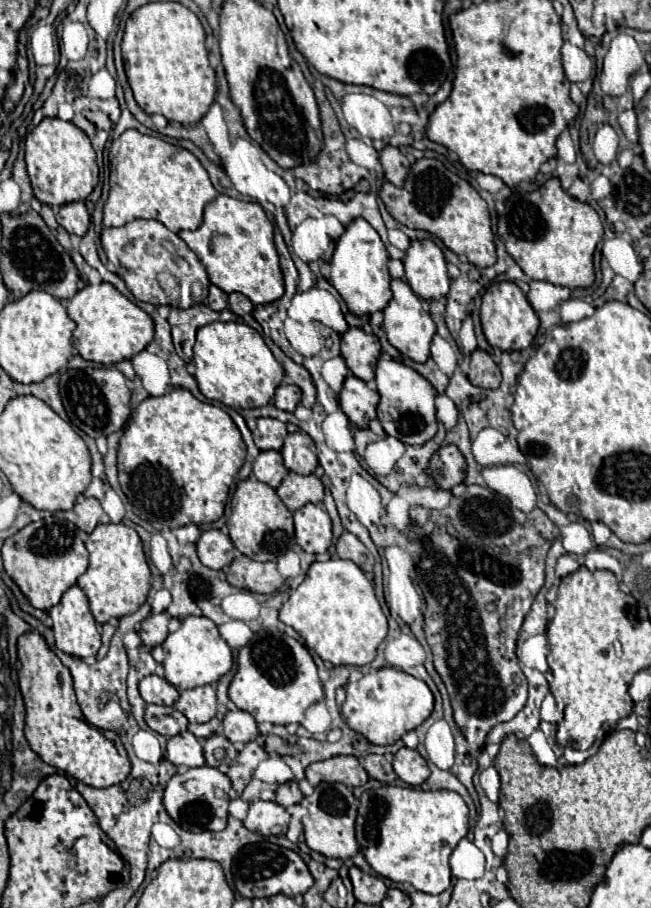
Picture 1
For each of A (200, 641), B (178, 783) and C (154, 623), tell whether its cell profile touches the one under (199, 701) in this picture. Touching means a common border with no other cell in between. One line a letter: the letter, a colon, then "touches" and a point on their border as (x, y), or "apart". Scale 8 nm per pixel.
A: touches (188, 688)
B: apart
C: apart

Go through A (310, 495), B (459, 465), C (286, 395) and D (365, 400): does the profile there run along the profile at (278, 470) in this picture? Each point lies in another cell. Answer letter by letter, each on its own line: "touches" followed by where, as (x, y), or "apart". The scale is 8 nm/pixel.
A: touches (282, 480)
B: apart
C: apart
D: apart

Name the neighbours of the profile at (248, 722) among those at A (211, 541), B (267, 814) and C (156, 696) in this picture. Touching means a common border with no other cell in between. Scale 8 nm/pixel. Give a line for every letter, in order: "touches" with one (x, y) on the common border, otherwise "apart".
A: apart
B: apart
C: apart

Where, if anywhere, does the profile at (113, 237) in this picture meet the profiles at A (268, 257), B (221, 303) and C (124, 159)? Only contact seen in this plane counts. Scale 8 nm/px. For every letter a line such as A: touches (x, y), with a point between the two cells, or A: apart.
A: touches (196, 255)
B: touches (208, 293)
C: touches (146, 219)

